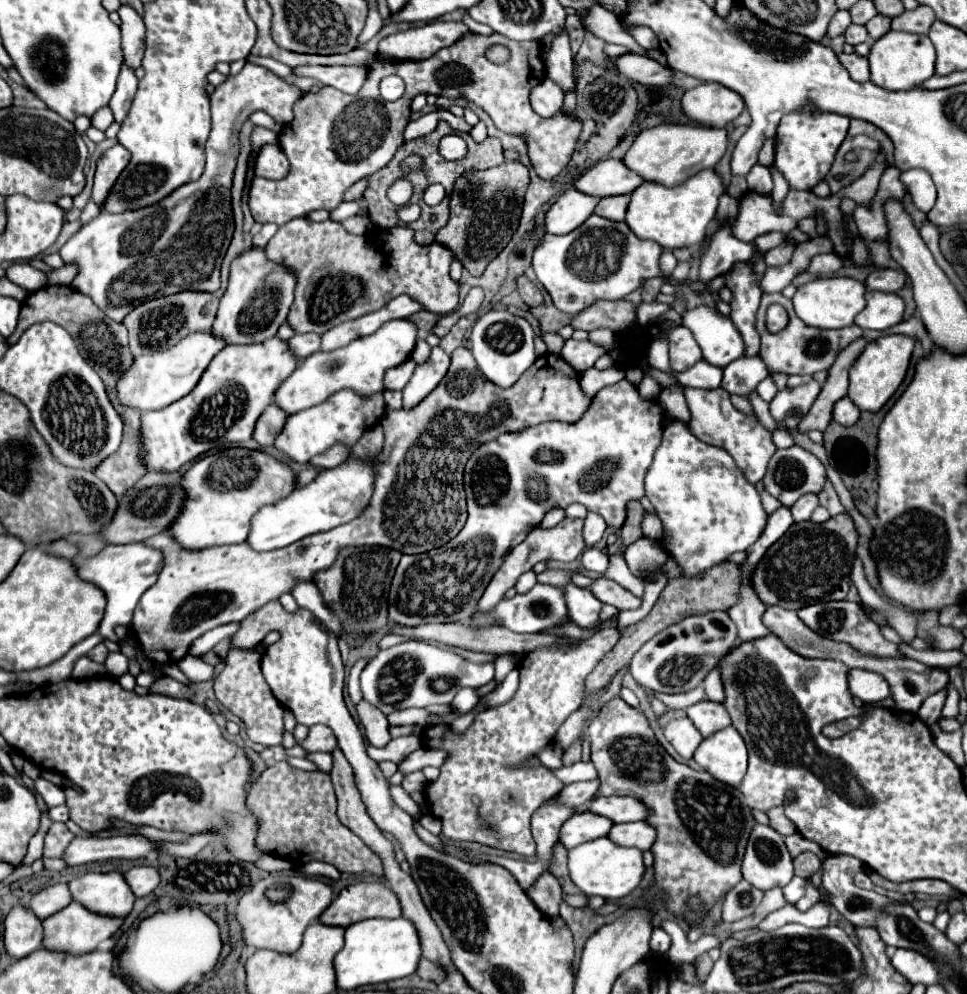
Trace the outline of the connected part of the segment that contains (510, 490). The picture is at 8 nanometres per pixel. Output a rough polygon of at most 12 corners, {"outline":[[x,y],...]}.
{"outline":[[629,380],[481,444],[469,518],[403,554],[389,620],[465,622],[553,508],[619,530],[661,444]]}

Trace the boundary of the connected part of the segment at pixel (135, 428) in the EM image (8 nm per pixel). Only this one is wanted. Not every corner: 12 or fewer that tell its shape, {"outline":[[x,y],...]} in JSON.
{"outline":[[113,404],[125,424],[123,444],[95,476],[119,498],[149,472],[141,460],[141,412]]}

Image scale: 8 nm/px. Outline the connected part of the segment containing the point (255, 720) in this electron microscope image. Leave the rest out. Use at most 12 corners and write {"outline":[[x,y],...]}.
{"outline":[[229,650],[217,700],[263,746],[283,738],[283,706],[261,652]]}

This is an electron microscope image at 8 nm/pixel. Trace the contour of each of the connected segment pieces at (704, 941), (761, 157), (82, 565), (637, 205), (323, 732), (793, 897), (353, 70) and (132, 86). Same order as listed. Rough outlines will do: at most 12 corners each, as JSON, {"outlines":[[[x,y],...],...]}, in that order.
{"outlines":[[[663,922],[673,944],[667,960],[673,966],[693,962],[711,948],[721,948],[715,936],[695,944],[675,922]],[[767,139],[758,154],[758,163],[774,162],[775,139]],[[143,542],[77,558],[83,580],[107,596],[99,632],[131,630],[133,610],[163,570]],[[701,170],[667,188],[643,182],[627,224],[663,248],[701,244],[721,176]],[[317,724],[301,742],[305,752],[331,752],[337,740]],[[791,880],[783,888],[787,904],[795,904],[805,894],[805,880]],[[307,66],[325,86],[355,94],[367,80],[367,66]],[[121,68],[117,90],[109,102],[121,124],[137,92],[135,72]]]}

